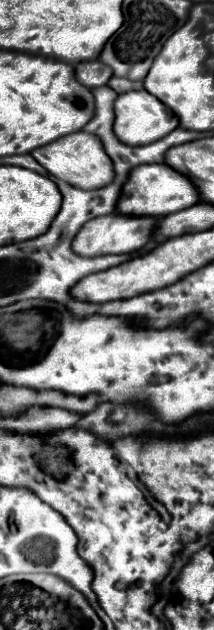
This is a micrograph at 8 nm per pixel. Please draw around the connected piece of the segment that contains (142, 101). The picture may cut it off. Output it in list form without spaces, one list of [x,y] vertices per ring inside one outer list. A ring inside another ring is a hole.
[[[134,90],[134,92],[120,94],[114,102],[114,114],[116,114],[114,132],[120,142],[130,144],[130,146],[152,144],[152,142],[164,138],[168,132],[172,132],[172,128],[178,128],[176,114],[146,90]]]

